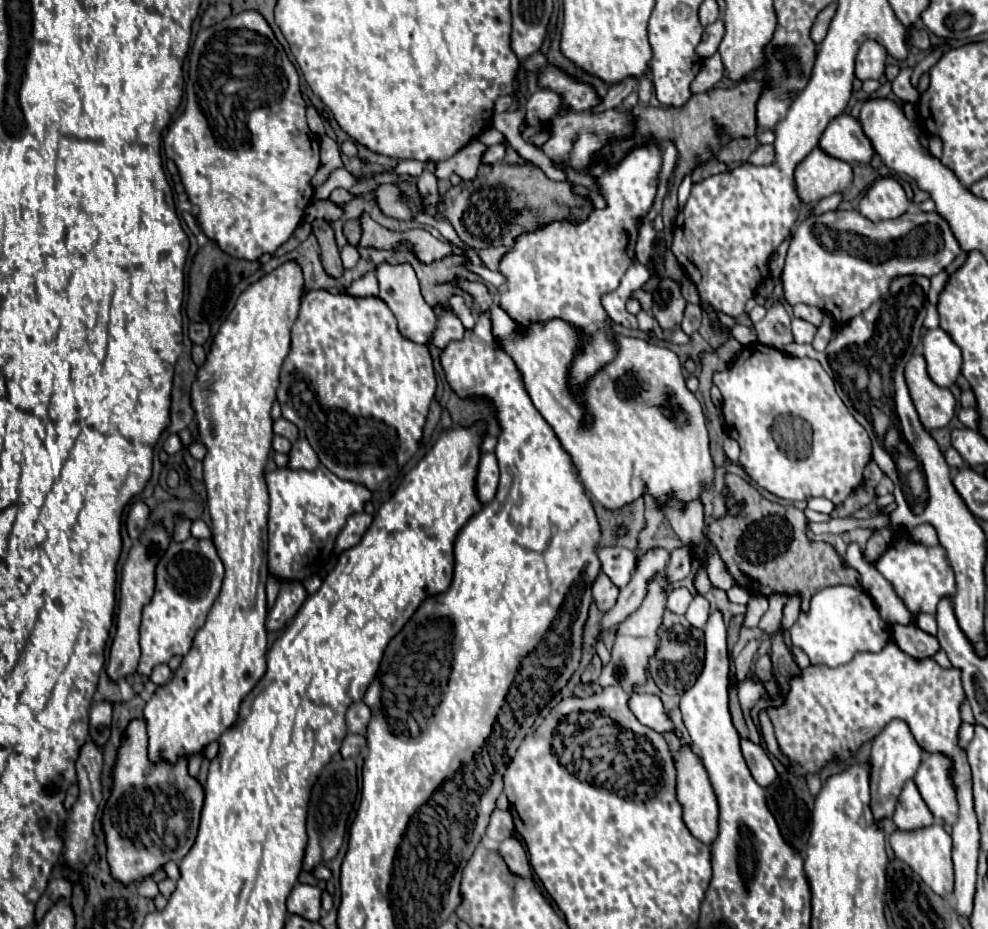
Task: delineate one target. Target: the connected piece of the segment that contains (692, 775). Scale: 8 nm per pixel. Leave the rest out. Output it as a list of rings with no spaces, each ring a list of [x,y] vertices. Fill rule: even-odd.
[[[686,746],[682,748],[680,758],[676,760],[676,770],[678,770],[678,802],[684,806],[684,822],[692,832],[692,836],[710,846],[712,840],[718,836],[718,802],[708,772],[704,770],[698,756]]]

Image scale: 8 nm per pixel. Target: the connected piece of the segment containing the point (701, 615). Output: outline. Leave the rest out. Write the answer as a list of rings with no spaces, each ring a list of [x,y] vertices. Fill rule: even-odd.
[[[696,594],[688,606],[688,612],[686,612],[686,618],[692,626],[696,628],[704,628],[706,626],[706,620],[710,616],[710,604],[708,600],[702,596],[702,594]]]

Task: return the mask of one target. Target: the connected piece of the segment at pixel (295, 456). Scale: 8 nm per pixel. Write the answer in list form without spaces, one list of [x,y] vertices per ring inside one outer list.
[[[300,438],[292,450],[290,450],[290,468],[298,470],[298,468],[304,468],[304,470],[314,470],[320,466],[320,460],[314,452],[314,448],[308,444],[306,438]]]

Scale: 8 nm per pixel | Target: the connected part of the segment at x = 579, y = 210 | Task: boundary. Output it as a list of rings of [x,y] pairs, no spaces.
[[[502,162],[482,164],[474,180],[462,180],[440,196],[438,214],[442,214],[454,226],[458,236],[472,248],[486,248],[488,244],[510,248],[514,238],[524,230],[534,230],[552,220],[584,220],[586,214],[592,212],[592,206],[582,196],[574,194],[572,186],[580,184],[596,192],[596,184],[592,178],[568,168],[566,164],[558,164],[558,168],[566,172],[566,182],[546,178],[546,174],[532,162],[526,162],[524,166],[506,166]]]

